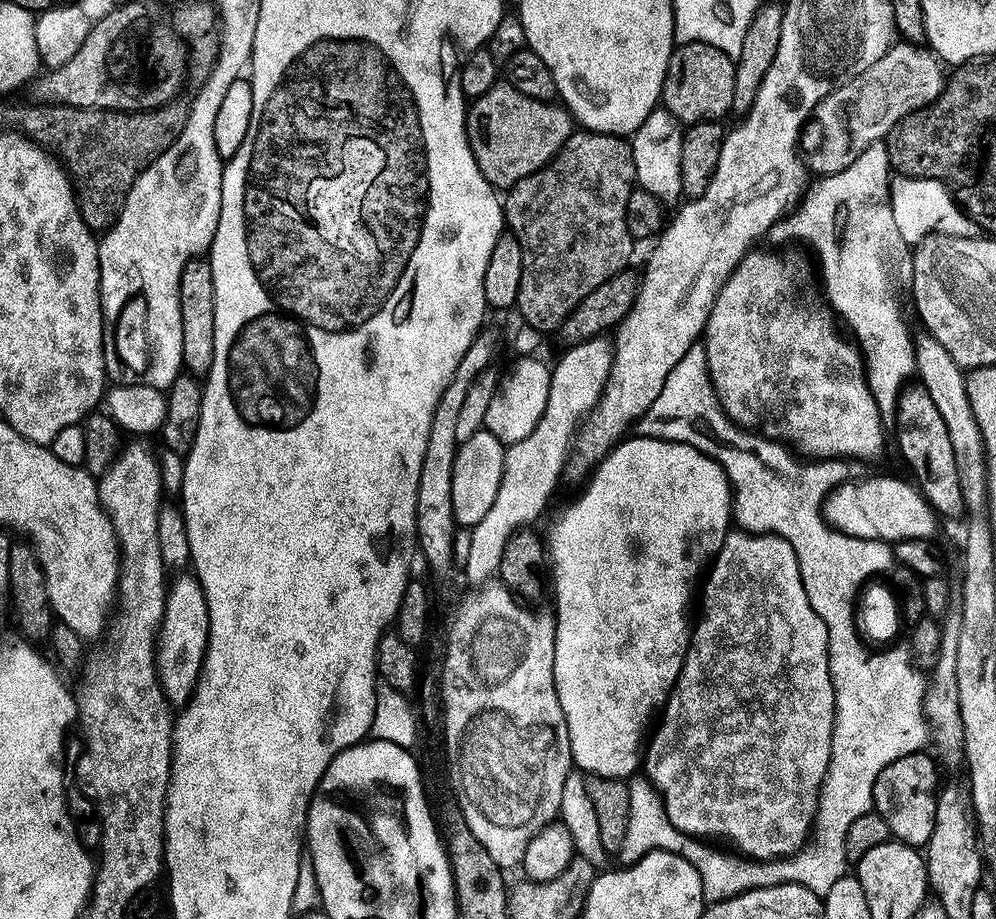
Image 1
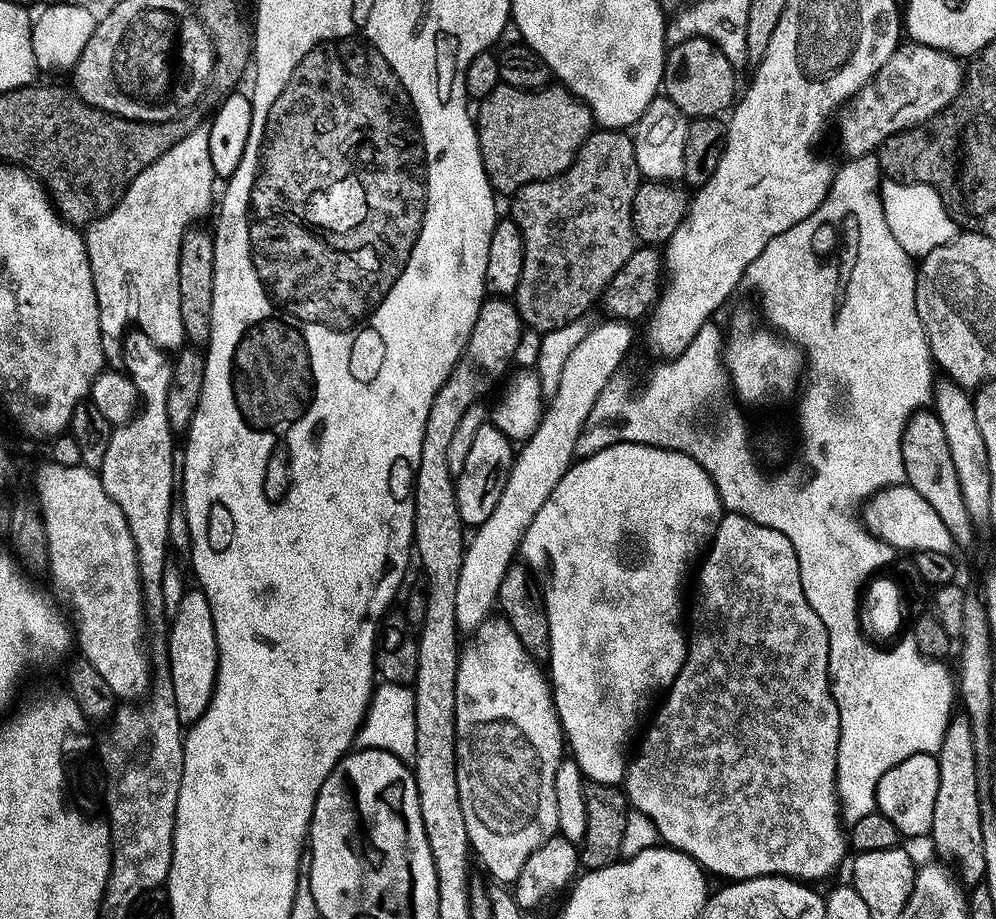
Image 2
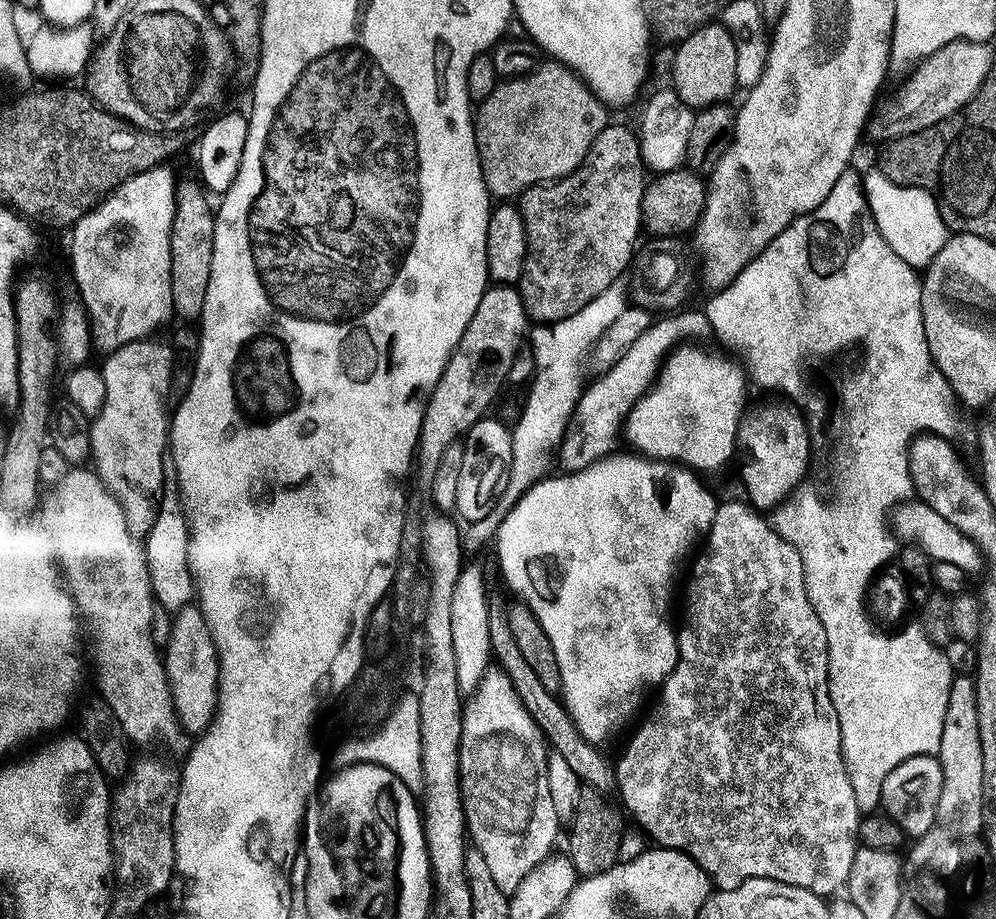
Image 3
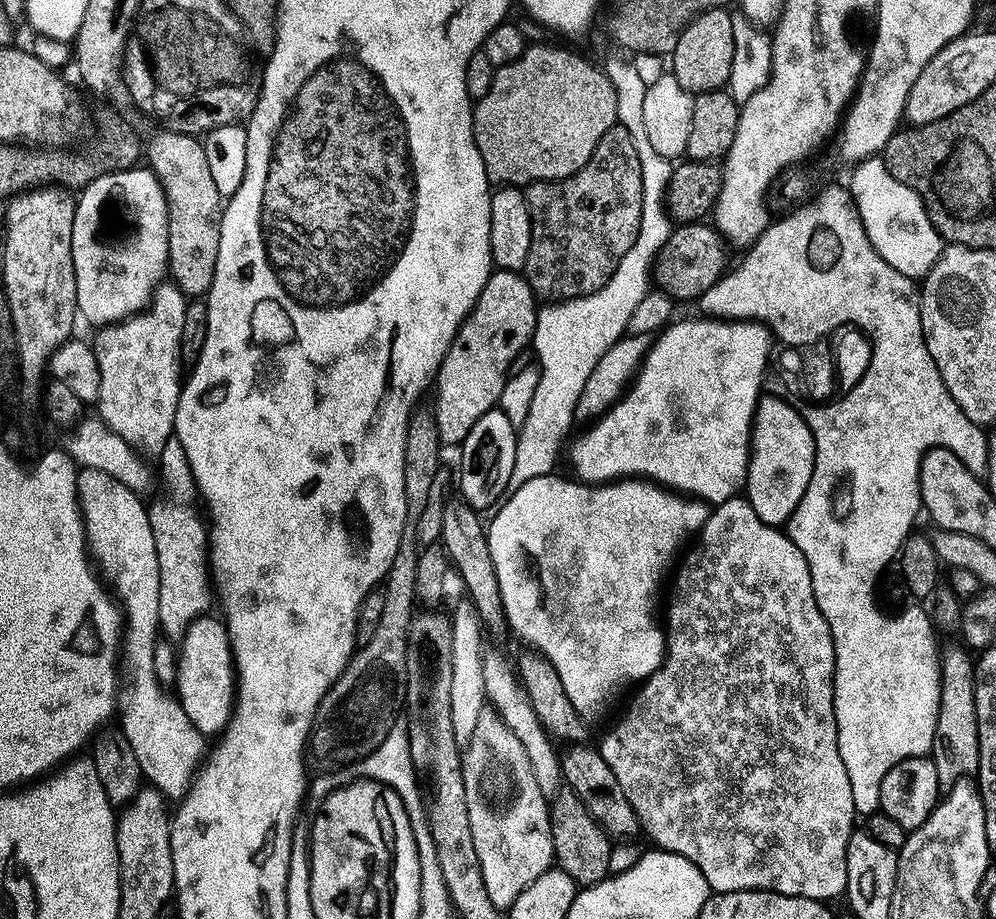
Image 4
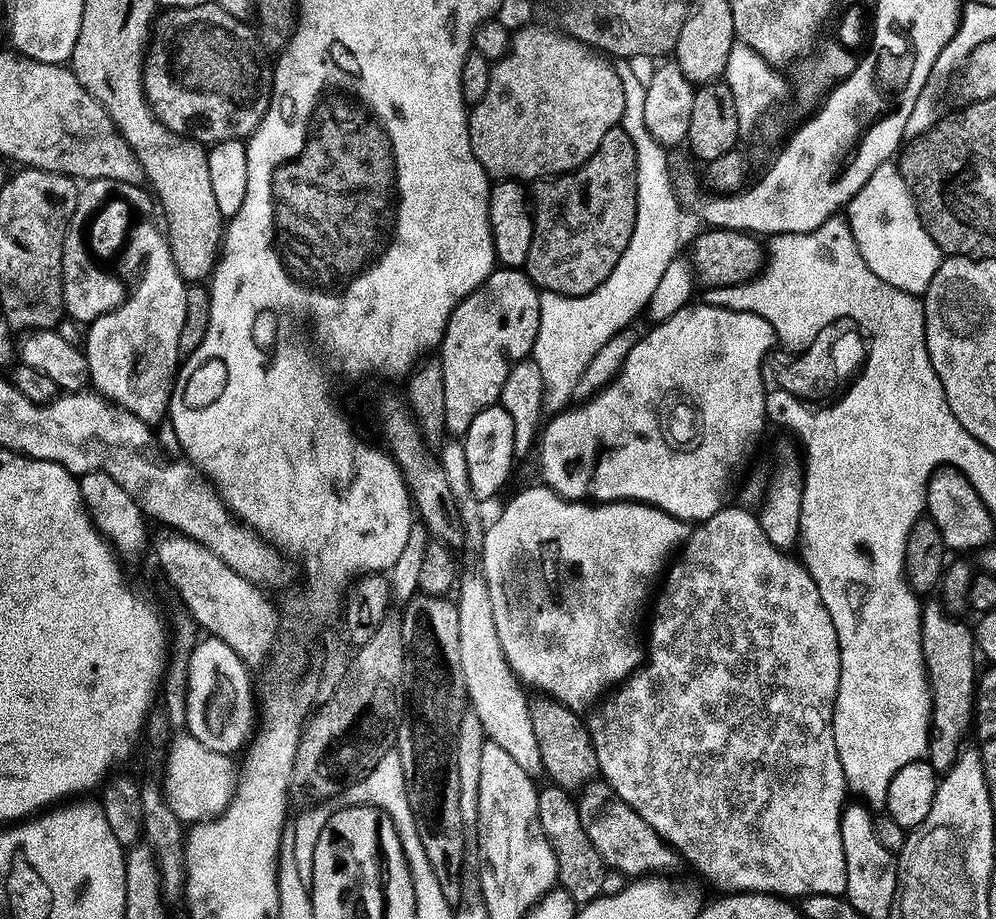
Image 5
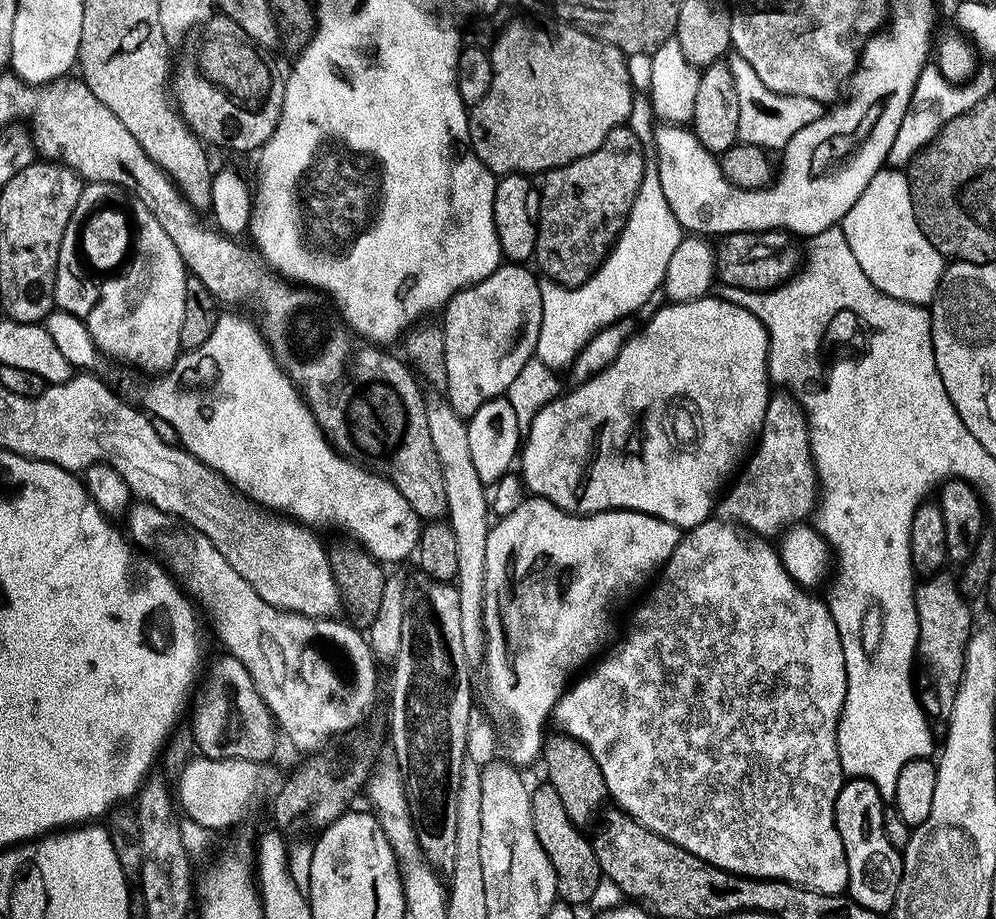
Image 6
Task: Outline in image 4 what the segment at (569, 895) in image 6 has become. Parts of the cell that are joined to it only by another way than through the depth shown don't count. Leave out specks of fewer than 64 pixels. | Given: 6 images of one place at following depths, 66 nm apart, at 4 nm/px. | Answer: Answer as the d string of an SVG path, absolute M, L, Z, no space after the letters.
M560 794L551 801L552 847L554 860L572 875L577 885L596 884L609 875L610 854L614 844L610 836L588 812L587 806L575 794Z

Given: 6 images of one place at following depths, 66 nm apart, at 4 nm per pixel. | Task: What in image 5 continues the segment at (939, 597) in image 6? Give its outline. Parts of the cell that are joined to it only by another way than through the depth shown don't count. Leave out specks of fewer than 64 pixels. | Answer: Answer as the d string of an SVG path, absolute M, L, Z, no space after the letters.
M943 603L924 604L920 614L920 645L924 651L926 684L930 689L930 724L944 740L960 739L966 722L974 712L974 693L978 687L978 671L974 655L974 639L963 619L945 610Z

